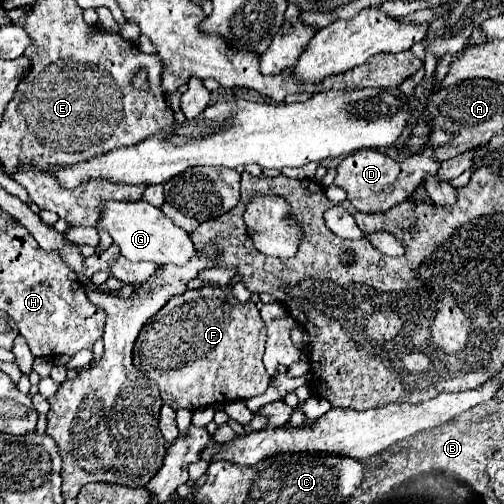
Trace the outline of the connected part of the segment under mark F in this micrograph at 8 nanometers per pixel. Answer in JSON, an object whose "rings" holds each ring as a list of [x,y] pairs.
{"rings":[[[204,286],[198,290],[186,290],[180,296],[172,296],[172,300],[168,300],[168,304],[156,312],[156,316],[152,316],[136,338],[134,366],[156,382],[160,396],[168,406],[196,410],[264,394],[270,384],[270,376],[262,362],[264,344],[266,332],[256,304],[242,304],[218,286]]]}

